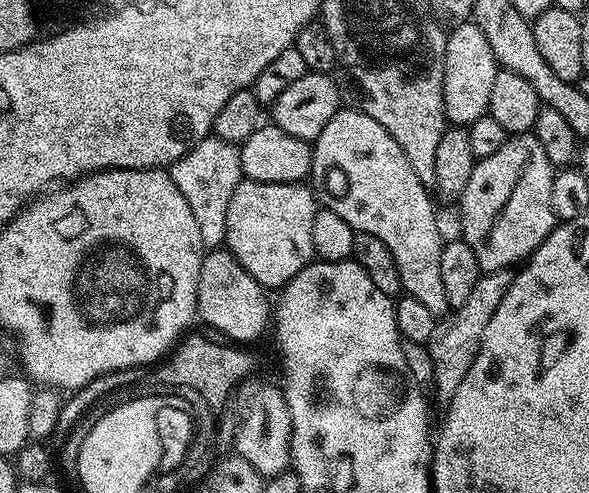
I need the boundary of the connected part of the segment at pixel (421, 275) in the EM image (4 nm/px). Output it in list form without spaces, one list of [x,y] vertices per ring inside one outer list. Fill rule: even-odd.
[[[341,107],[312,145],[311,180],[320,181],[331,173],[334,180],[344,181],[344,190],[326,201],[327,208],[342,215],[357,233],[382,239],[390,255],[394,255],[401,290],[430,307],[432,313],[447,314],[450,306],[441,270],[444,241],[436,222],[436,209],[428,198],[429,190],[414,175],[410,159],[394,143],[394,135],[358,107]]]

